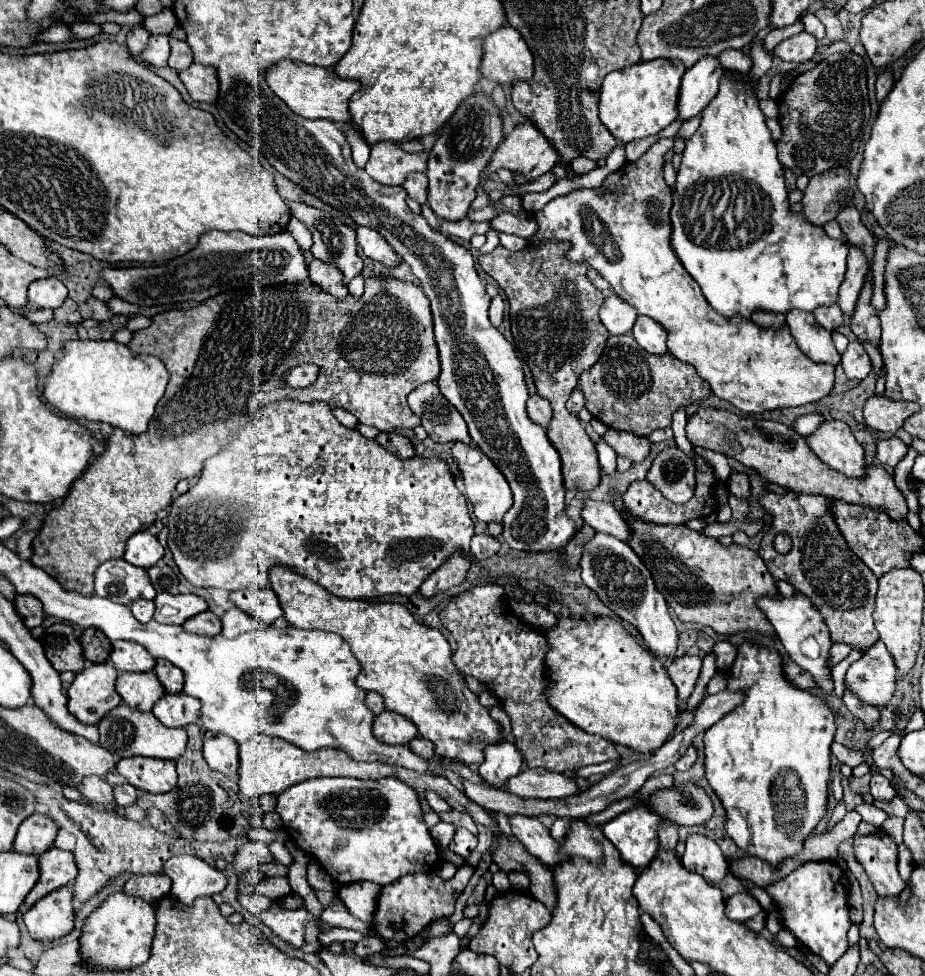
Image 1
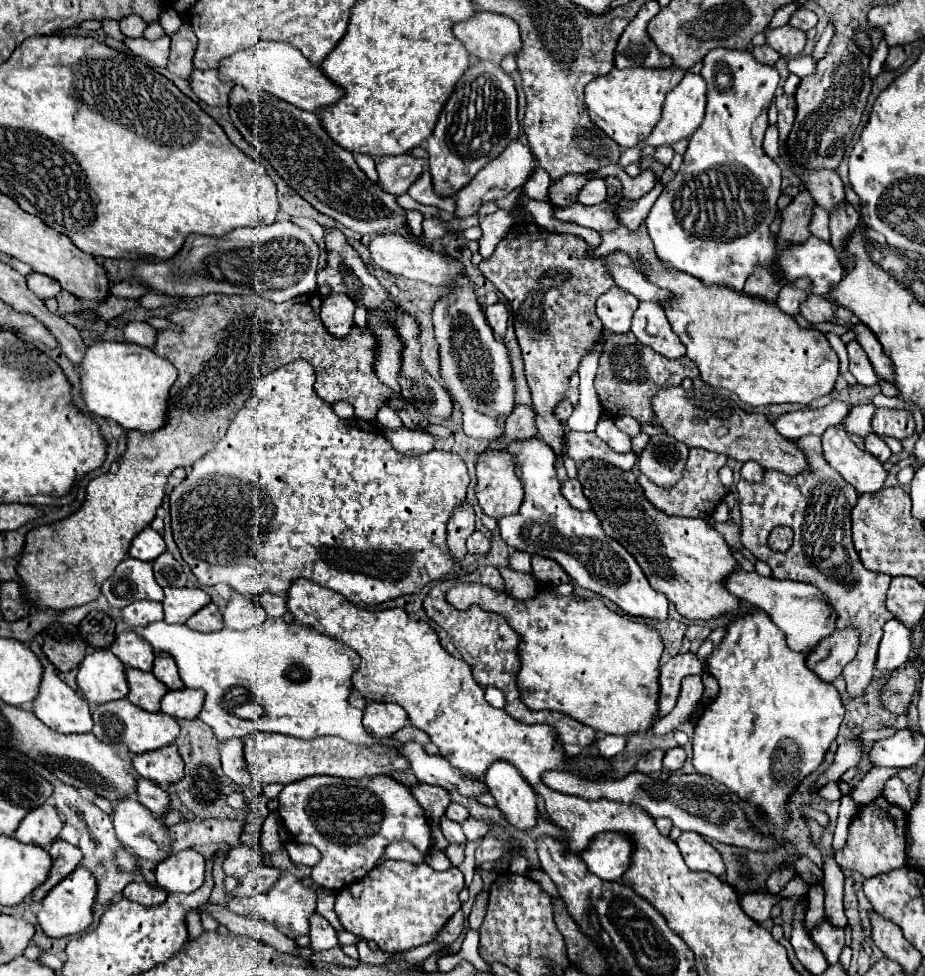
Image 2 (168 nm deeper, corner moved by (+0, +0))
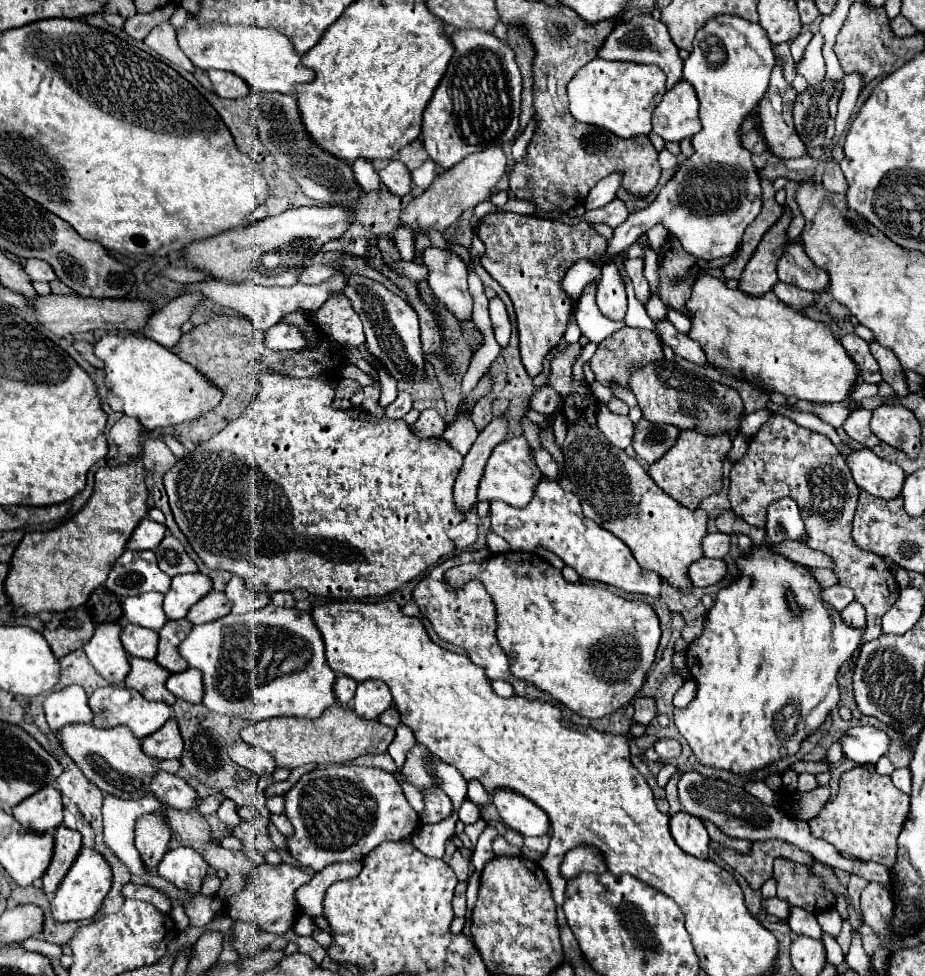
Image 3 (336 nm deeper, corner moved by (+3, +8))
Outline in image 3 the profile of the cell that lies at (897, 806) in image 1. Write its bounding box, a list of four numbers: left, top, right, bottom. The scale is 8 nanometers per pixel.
[817,908,843,938]

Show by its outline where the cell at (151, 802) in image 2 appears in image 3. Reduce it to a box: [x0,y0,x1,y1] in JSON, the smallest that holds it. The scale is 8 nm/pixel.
[151,772,199,810]

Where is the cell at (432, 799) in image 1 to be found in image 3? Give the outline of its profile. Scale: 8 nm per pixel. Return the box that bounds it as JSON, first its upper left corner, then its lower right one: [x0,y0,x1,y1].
[459,800,479,824]

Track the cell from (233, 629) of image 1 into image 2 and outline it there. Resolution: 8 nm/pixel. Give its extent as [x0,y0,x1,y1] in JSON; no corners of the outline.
[224,592,266,630]

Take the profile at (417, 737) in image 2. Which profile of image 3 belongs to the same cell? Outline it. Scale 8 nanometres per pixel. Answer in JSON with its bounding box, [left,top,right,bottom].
[379,706,401,728]

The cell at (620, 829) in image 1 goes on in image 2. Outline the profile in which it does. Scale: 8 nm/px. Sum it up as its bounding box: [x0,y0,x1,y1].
[582,832,634,880]

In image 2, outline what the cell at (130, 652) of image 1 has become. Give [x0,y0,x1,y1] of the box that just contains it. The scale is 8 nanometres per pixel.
[110,632,154,670]

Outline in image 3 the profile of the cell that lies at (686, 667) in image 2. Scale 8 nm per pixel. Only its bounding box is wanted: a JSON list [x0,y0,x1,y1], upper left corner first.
[633,698,655,724]

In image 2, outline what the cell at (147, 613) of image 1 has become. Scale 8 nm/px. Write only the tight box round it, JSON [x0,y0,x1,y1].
[122,602,162,626]

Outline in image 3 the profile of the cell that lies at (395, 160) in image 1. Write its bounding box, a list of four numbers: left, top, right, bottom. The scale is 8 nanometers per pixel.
[379,160,411,196]

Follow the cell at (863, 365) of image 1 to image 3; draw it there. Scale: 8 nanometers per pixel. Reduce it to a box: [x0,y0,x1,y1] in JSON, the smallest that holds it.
[841,334,879,372]

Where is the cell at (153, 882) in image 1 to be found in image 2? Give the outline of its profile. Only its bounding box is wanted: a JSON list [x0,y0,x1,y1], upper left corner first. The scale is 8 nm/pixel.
[122,882,168,906]

